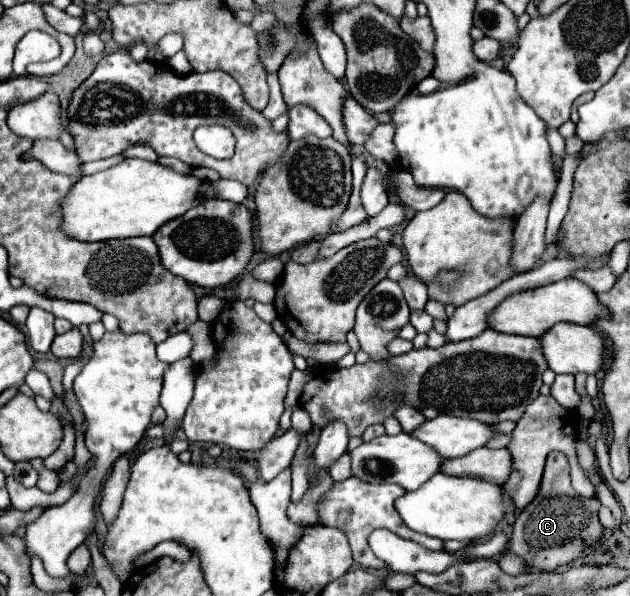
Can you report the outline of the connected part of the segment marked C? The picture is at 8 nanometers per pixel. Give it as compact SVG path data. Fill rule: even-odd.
M551 452L547 456L541 488L535 500L519 514L513 524L513 534L509 540L509 550L521 556L527 566L535 570L557 570L573 560L585 558L603 546L605 528L601 526L597 512L601 502L597 496L581 498L573 492L569 480L569 462L565 454Z

